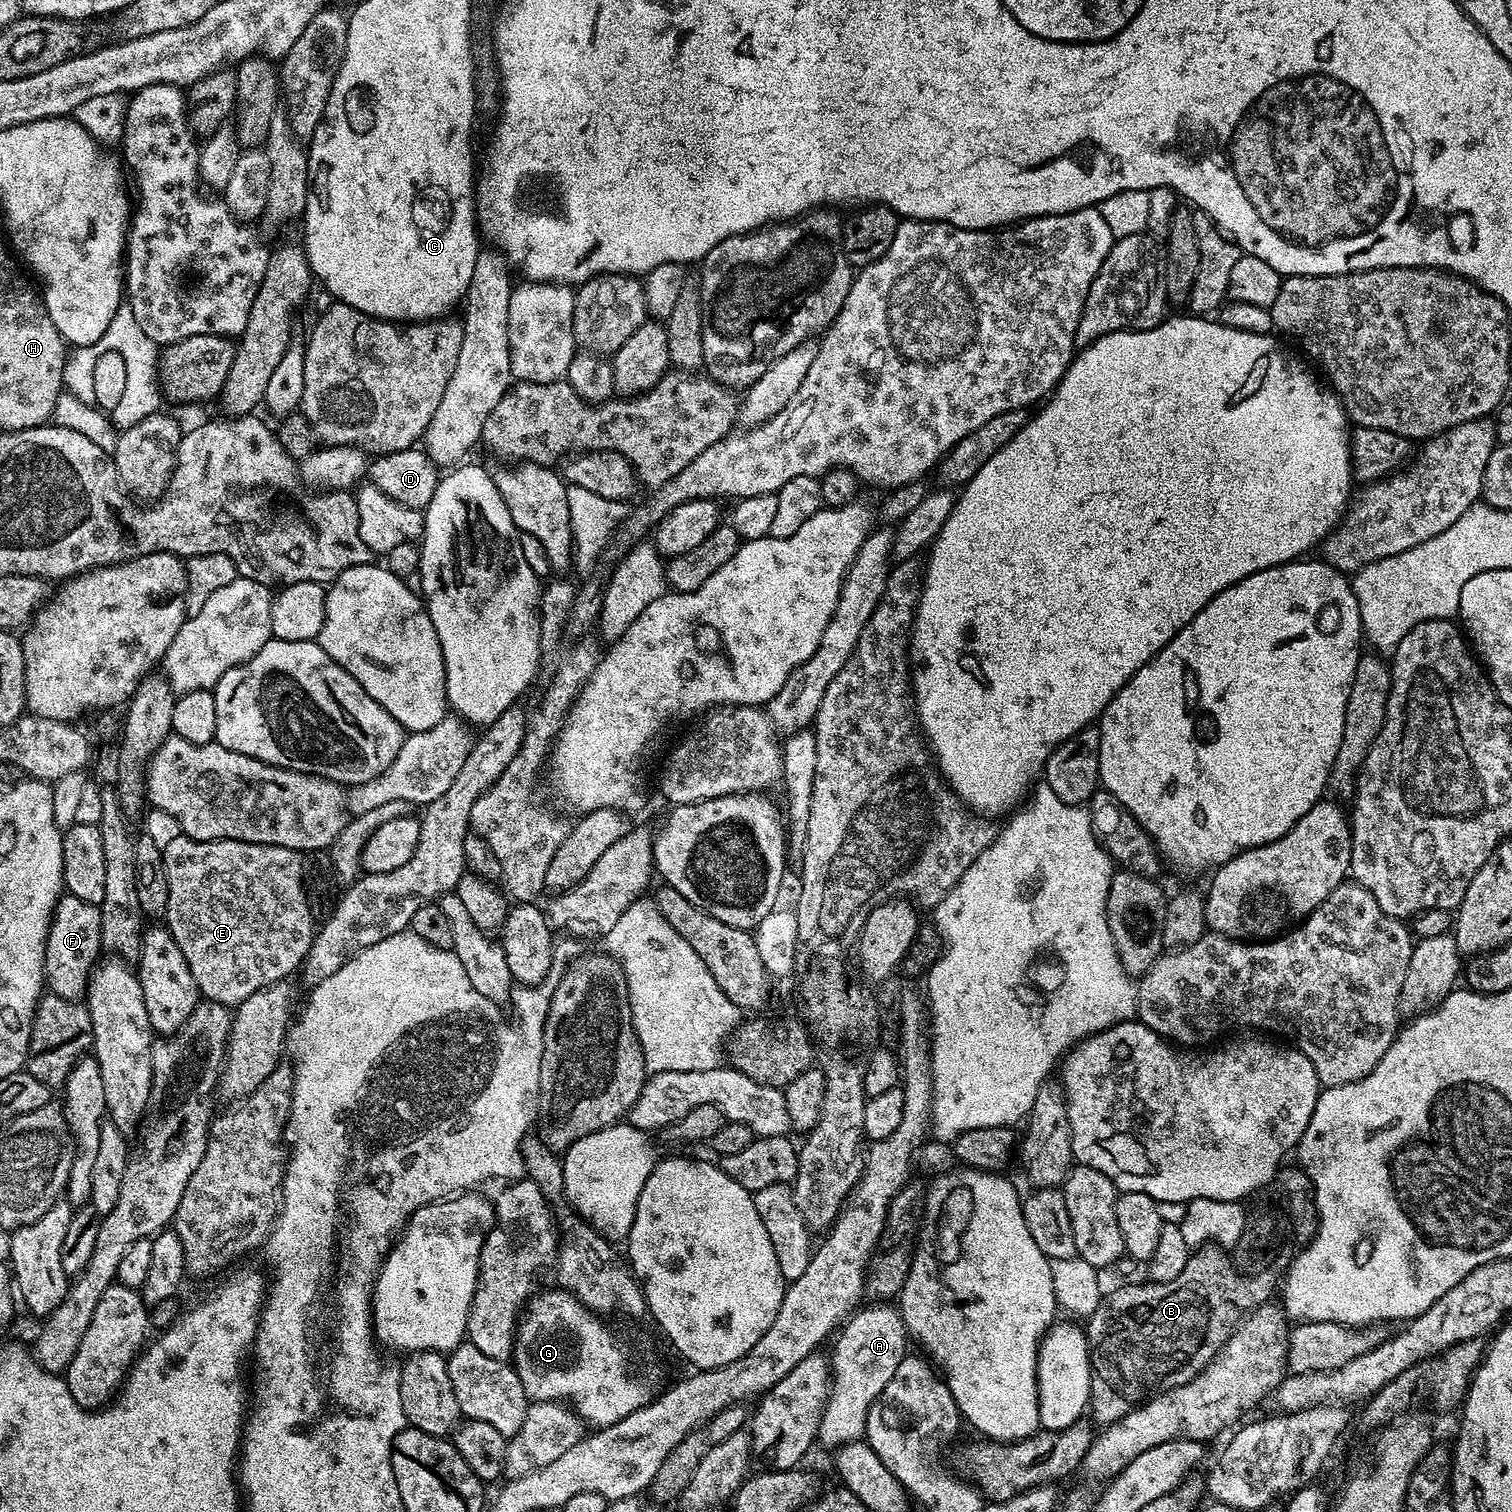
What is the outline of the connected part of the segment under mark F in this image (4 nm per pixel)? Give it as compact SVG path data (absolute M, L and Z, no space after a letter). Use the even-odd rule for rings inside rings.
M61 895L46 938L44 983L47 991L67 1000L83 1001L88 991L88 980L92 977L92 969L101 959L100 952L102 953L99 907L90 902L82 902L82 898Z

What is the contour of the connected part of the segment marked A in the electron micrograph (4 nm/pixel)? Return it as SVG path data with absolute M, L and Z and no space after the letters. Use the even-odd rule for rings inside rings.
M872 1302L869 1308L853 1311L844 1321L835 1337L836 1345L830 1351L830 1387L828 1400L820 1415L816 1439L828 1450L863 1437L870 1406L880 1391L894 1378L894 1370L903 1362L910 1337L899 1307L888 1302Z

